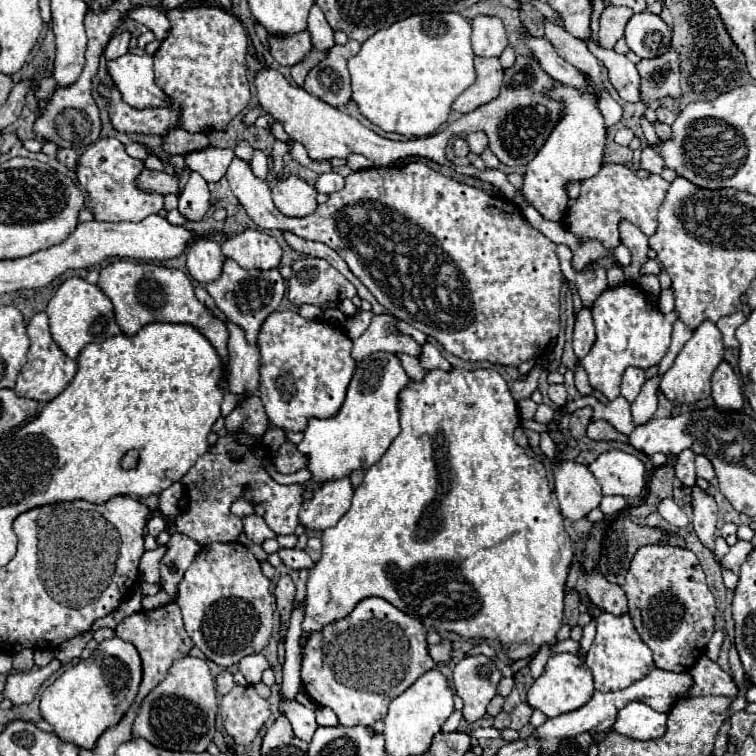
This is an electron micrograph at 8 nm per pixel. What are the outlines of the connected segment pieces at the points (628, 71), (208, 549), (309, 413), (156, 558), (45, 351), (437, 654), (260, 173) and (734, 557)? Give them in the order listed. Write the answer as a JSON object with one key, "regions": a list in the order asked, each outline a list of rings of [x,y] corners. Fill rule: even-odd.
{"regions":[[[[592,38],[586,40],[586,44],[590,52],[605,64],[609,72],[609,82],[619,92],[619,96],[625,102],[639,102],[639,72],[635,64],[615,50],[599,48]]],[[[241,542],[203,546],[179,582],[175,598],[187,634],[221,668],[237,664],[241,658],[265,648],[273,628],[273,602],[269,578],[263,576],[259,560]]],[[[293,310],[273,312],[257,338],[261,350],[261,388],[257,396],[261,398],[267,418],[281,430],[297,430],[303,432],[309,418],[331,418],[337,414],[345,400],[347,384],[355,370],[355,360],[351,358],[351,340],[347,334],[333,324],[313,322],[301,318]]],[[[159,546],[157,552],[147,550],[141,556],[141,562],[139,562],[141,580],[145,580],[145,582],[159,582],[159,562],[161,562],[163,554],[165,554],[165,546]]],[[[37,312],[29,320],[29,324],[27,324],[27,336],[31,340],[31,348],[29,348],[29,354],[27,354],[29,360],[21,368],[19,378],[17,378],[17,386],[13,388],[13,392],[17,396],[21,396],[21,398],[31,398],[31,400],[37,400],[37,402],[49,402],[57,394],[61,394],[67,388],[67,384],[73,380],[73,376],[77,374],[77,362],[71,360],[69,356],[65,356],[61,352],[61,348],[53,342],[45,312]]],[[[443,640],[435,646],[429,646],[429,654],[435,660],[435,664],[449,664],[451,662],[451,652],[453,652],[453,644],[449,640]]],[[[255,150],[255,152],[253,152],[253,160],[251,160],[251,170],[253,170],[253,174],[255,174],[257,178],[265,180],[267,174],[269,174],[269,158],[267,158],[263,152]]],[[[737,540],[737,544],[731,546],[731,550],[721,558],[721,564],[737,574],[737,572],[739,572],[739,566],[745,562],[745,558],[749,556],[749,552],[751,552],[753,548],[755,548],[755,546],[753,546],[751,542]]]]}

